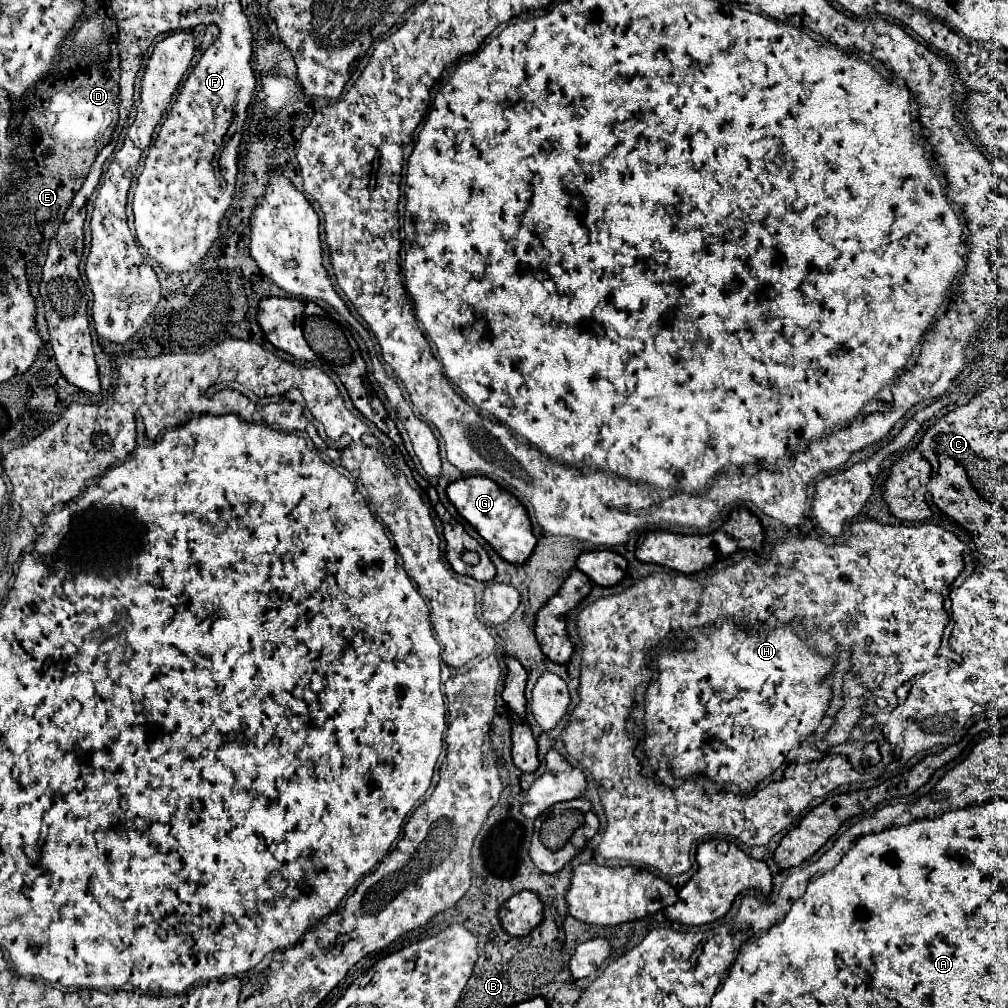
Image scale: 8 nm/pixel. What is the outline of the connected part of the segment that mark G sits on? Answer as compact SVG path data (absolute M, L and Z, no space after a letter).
M469 476L469 478L455 480L447 486L447 496L451 504L459 510L459 514L479 532L483 540L487 540L493 546L493 550L501 558L505 558L507 562L523 564L531 556L537 540L531 532L531 522L525 506L513 494L497 486L491 478Z

